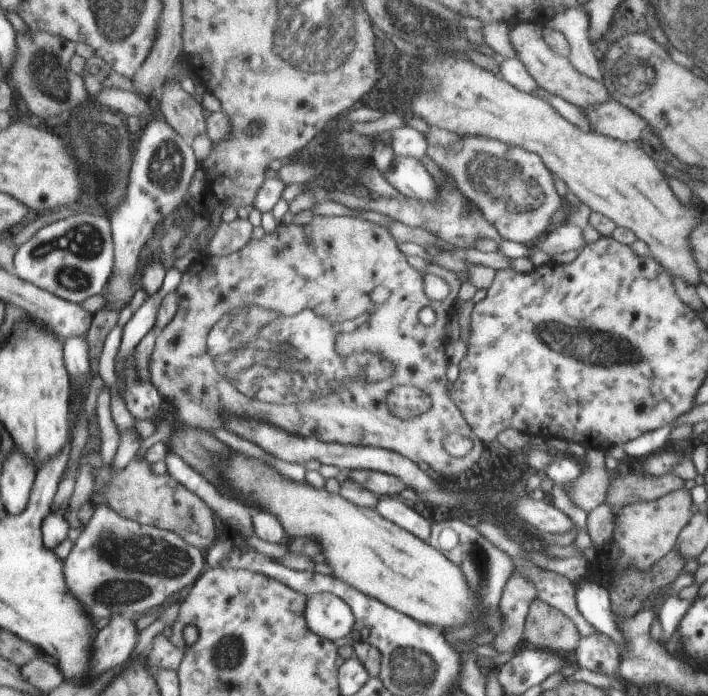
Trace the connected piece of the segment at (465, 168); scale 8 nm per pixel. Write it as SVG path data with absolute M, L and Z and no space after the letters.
M466 135L449 147L426 146L426 156L439 167L443 174L451 178L455 187L487 220L498 228L500 240L519 243L525 246L534 244L551 228L552 214L562 206L563 198L557 196L554 179L542 160L535 154L494 139Z

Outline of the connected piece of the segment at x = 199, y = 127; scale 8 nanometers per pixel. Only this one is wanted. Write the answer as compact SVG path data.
M169 78L159 100L164 120L191 140L208 133L207 111L200 99L187 94L180 86L180 78Z

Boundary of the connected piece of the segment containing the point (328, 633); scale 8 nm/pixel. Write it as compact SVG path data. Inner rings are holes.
M330 593L312 595L306 607L307 627L320 638L335 642L353 628L353 616L342 599Z

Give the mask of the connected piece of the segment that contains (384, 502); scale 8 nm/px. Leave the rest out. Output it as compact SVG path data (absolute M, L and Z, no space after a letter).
M383 496L379 498L379 503L373 509L379 517L386 519L388 522L394 523L402 530L409 531L411 535L428 543L430 536L430 524L414 512L409 506L405 506L399 496Z

